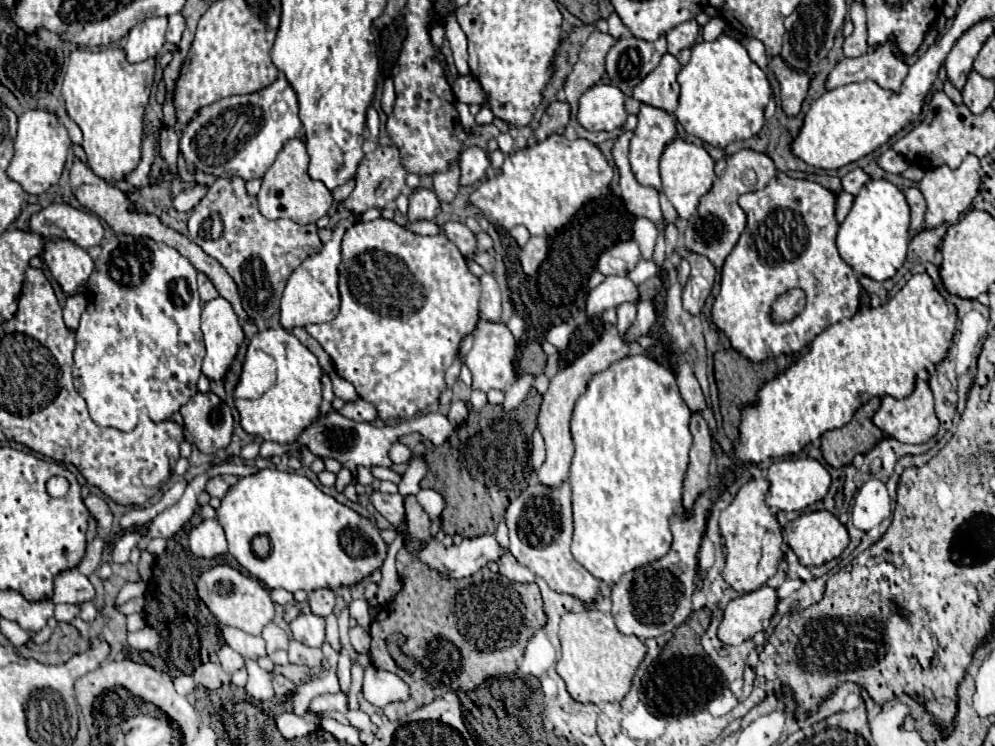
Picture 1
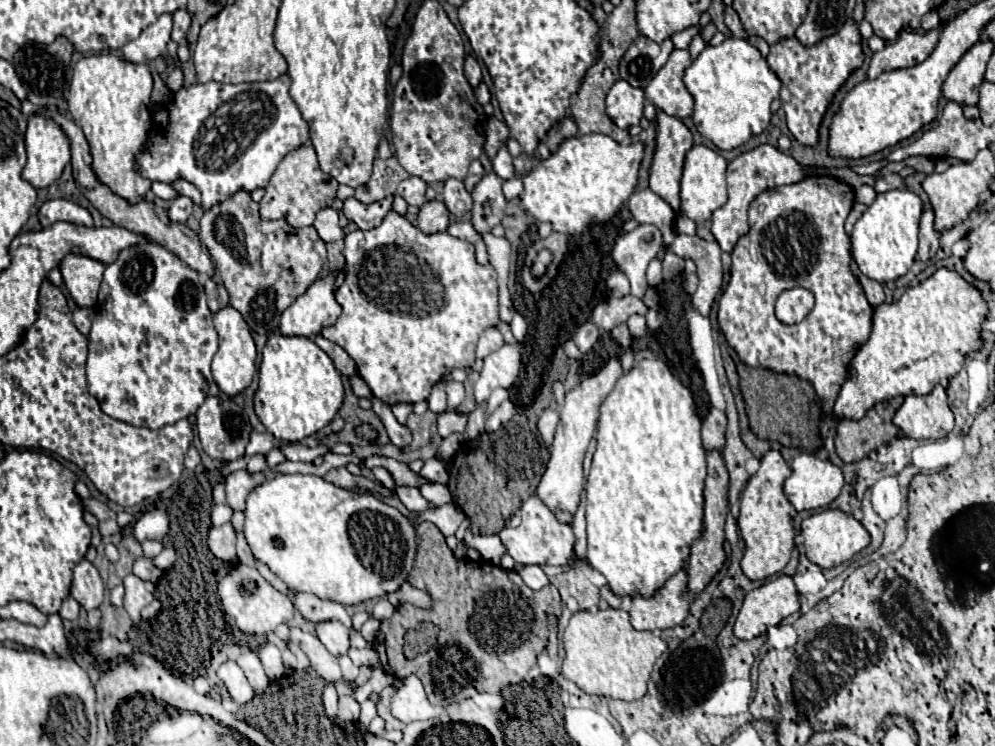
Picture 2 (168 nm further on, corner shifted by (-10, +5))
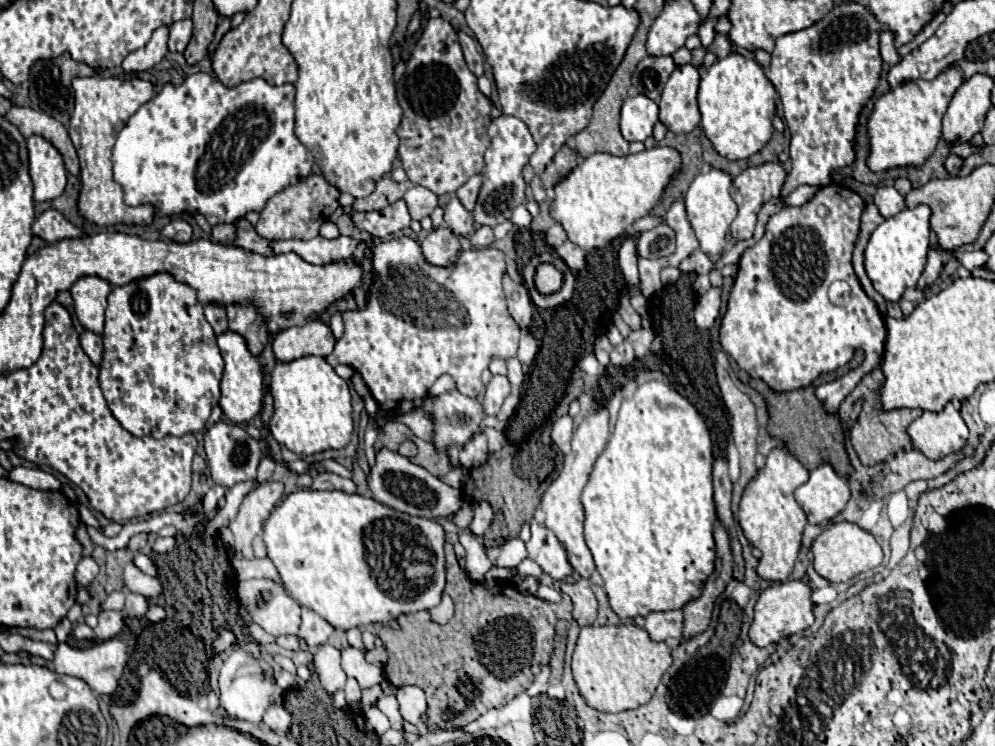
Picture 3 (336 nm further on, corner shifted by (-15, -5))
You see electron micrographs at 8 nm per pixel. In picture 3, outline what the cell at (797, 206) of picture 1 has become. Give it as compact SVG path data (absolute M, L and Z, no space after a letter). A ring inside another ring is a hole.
M829 184L819 188L815 198L807 204L799 208L785 206L773 214L767 222L765 236L753 248L747 248L739 260L739 274L719 328L719 342L723 350L751 378L763 380L775 392L813 386L815 396L831 414L839 410L839 404L857 386L857 382L881 364L887 336L881 312L861 288L851 266L863 206L865 202L857 192ZM835 280L845 280L851 286L851 300L845 306L835 306L827 298L829 284Z

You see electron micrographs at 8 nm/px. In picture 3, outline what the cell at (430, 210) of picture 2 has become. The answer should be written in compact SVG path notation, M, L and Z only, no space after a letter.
M435 228L423 240L421 250L423 250L423 258L429 264L447 268L447 266L455 264L455 260L459 256L459 240L449 228Z

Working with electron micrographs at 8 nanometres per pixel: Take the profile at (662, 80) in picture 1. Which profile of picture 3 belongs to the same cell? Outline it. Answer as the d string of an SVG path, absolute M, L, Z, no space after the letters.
M691 64L677 66L669 76L661 100L659 100L659 120L675 134L687 134L701 122L697 108L699 72Z

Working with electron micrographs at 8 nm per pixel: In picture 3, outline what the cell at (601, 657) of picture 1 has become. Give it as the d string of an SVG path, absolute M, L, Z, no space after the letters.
M635 624L627 626L587 626L581 630L577 648L573 652L573 676L575 682L585 696L587 704L599 712L623 712L623 710L633 710L643 704L647 704L661 680L661 676L667 672L671 666L671 650L667 648L665 642L655 642L647 636L647 632Z

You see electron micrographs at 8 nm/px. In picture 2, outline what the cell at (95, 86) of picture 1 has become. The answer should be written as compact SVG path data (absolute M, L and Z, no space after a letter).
M92 54L74 66L68 112L84 130L94 158L94 172L102 184L128 202L138 202L150 190L150 180L138 174L134 158L148 140L152 126L152 74L148 64L132 64L116 54Z

